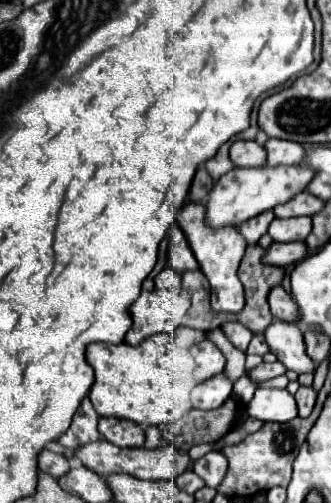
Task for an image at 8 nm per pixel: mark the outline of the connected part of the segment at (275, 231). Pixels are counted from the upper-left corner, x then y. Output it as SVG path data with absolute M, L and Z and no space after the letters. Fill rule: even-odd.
M292 217L292 219L274 219L270 223L270 237L280 243L288 241L304 241L308 233L312 231L312 219L310 217Z

